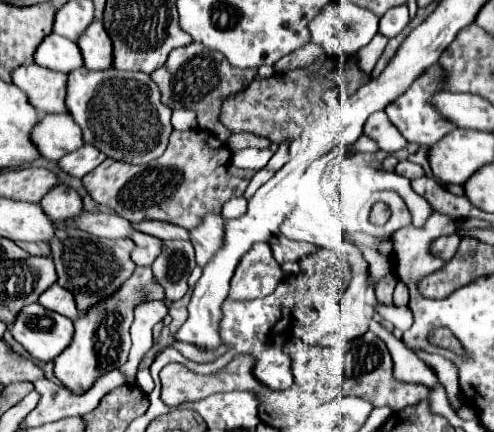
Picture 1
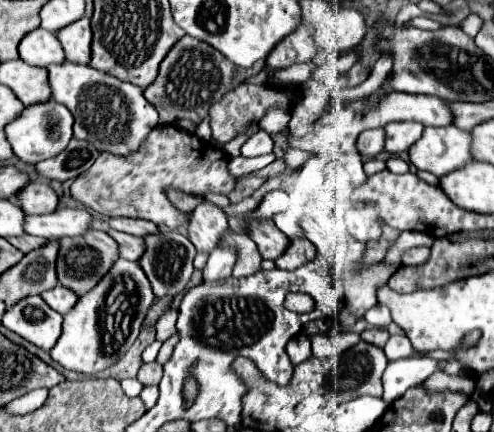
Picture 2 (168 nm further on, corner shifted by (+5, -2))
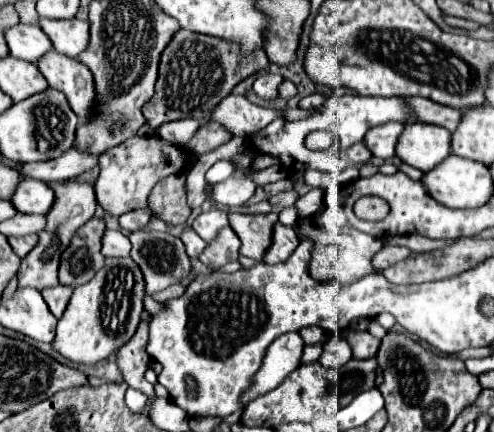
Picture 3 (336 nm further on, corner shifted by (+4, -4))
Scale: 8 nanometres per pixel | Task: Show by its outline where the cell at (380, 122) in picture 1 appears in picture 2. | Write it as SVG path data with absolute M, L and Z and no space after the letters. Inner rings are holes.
M383 128L365 130L365 132L361 132L359 138L357 138L357 152L359 152L361 156L375 158L375 156L383 150L383 142L385 142Z

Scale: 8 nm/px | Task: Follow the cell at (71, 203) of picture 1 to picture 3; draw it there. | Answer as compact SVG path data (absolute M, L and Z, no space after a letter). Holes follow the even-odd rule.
M24 178L20 180L10 202L22 214L46 214L54 204L54 192L46 182Z

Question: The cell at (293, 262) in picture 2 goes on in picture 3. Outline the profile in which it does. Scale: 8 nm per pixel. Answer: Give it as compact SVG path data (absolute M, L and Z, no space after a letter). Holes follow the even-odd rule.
M276 224L274 228L274 238L272 238L272 248L266 252L264 262L266 264L282 264L292 256L292 252L298 246L298 234L294 228L286 228L282 224Z

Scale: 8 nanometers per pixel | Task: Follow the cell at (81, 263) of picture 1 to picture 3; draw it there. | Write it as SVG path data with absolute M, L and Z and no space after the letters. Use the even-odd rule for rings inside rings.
M100 218L88 220L72 238L70 246L64 250L60 260L58 280L64 286L82 286L94 278L94 274L104 266L102 236L106 224Z

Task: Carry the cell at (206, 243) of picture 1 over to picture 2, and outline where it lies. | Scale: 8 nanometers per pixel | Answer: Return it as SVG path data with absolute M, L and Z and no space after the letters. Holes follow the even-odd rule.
M201 202L189 222L189 240L199 252L211 252L217 248L221 236L229 230L227 216L211 202Z

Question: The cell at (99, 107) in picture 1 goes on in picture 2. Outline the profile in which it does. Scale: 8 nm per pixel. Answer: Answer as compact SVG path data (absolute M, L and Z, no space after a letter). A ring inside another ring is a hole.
M59 62L47 66L49 72L49 86L53 92L53 98L61 104L65 104L73 118L73 136L79 140L91 142L101 152L111 154L131 154L135 152L147 134L159 124L157 110L145 100L143 90L121 82L111 74L93 70L91 66L81 66L73 62Z

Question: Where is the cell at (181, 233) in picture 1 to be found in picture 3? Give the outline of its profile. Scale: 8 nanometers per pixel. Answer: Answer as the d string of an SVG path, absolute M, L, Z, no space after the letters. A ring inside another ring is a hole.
M132 210L120 216L120 226L128 232L136 232L142 230L150 220L150 210Z

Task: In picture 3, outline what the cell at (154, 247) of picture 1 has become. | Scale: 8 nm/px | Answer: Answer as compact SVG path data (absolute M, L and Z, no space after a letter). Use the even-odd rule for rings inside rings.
M106 230L104 238L102 238L102 252L104 252L104 256L128 258L130 250L132 250L132 244L130 244L126 234L122 234L120 230Z

